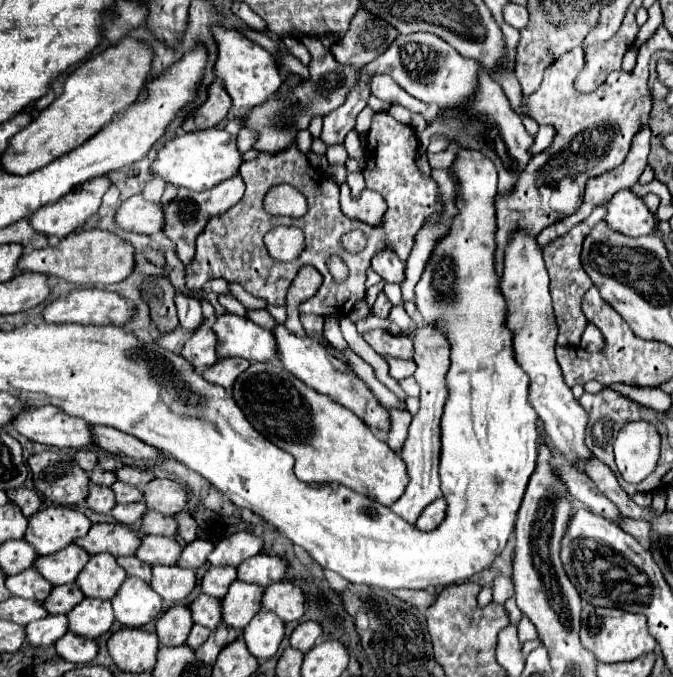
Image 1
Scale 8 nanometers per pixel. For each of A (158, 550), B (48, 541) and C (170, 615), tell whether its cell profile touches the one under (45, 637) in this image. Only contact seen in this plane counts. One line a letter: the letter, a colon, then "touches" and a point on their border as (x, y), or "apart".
A: apart
B: apart
C: apart

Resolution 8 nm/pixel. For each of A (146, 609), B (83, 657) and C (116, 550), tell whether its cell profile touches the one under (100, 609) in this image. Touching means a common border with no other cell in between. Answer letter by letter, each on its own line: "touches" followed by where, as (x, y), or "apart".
A: touches (112, 610)
B: touches (81, 635)
C: apart

